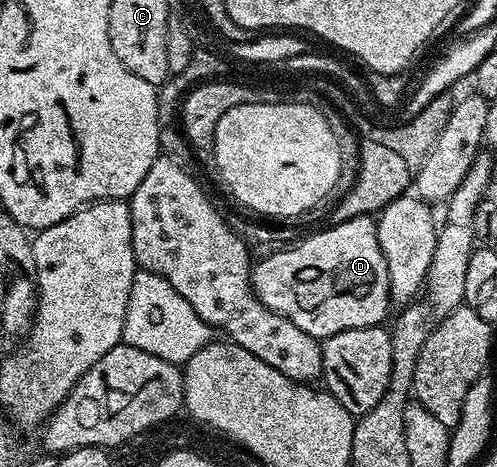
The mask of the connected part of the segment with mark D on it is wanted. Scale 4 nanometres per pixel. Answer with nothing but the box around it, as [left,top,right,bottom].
[251,214,393,341]

